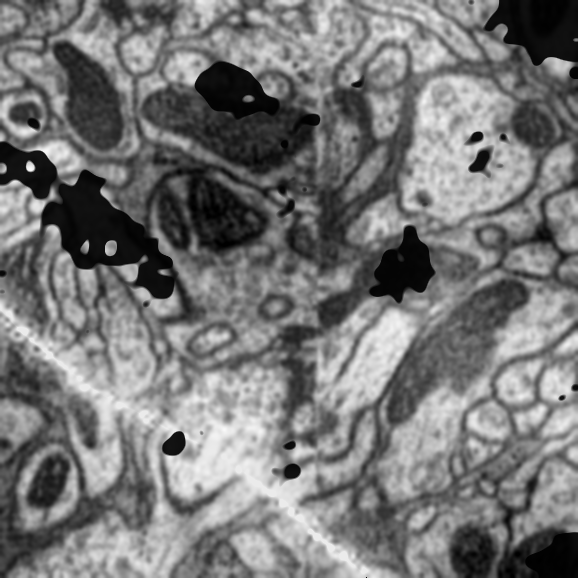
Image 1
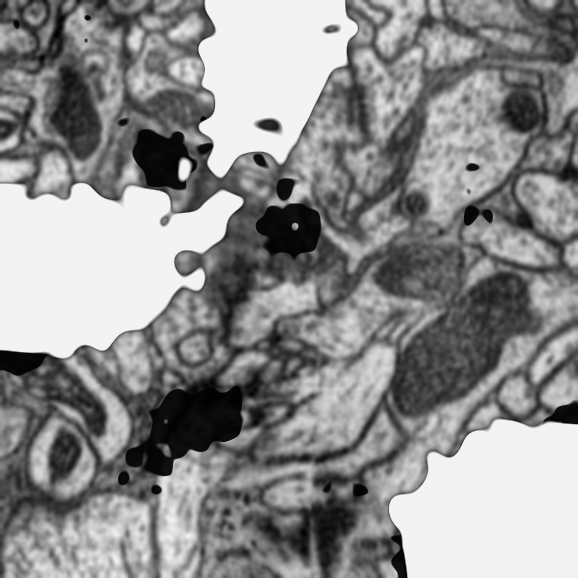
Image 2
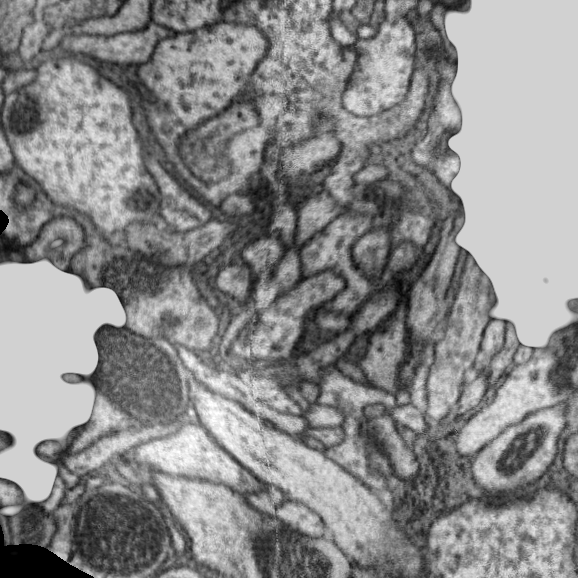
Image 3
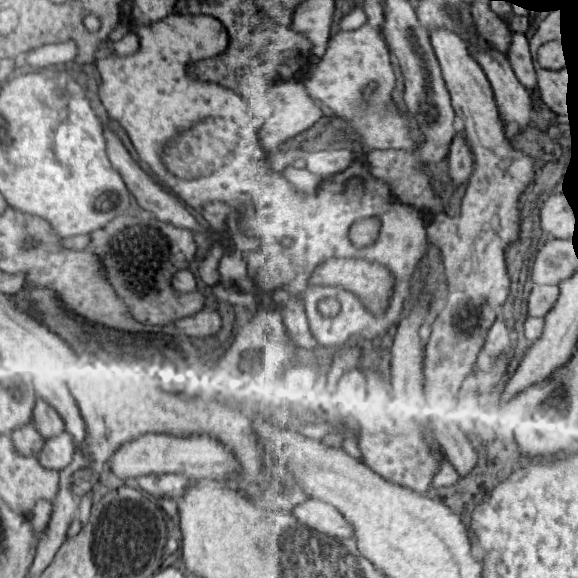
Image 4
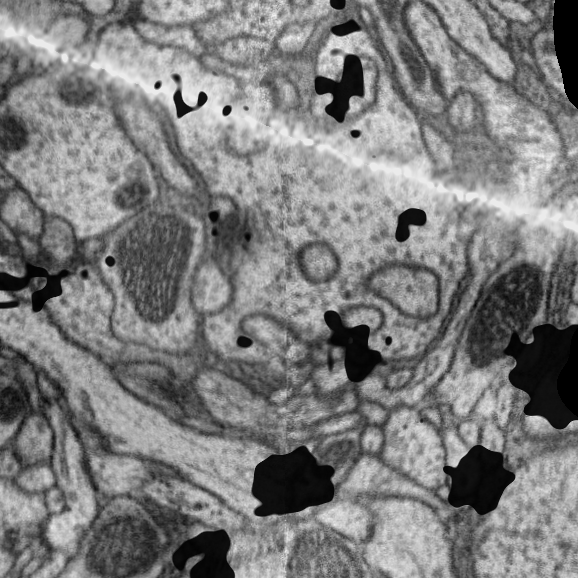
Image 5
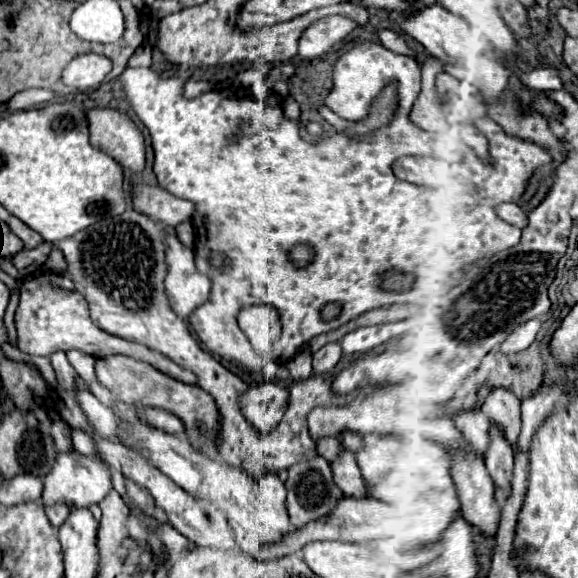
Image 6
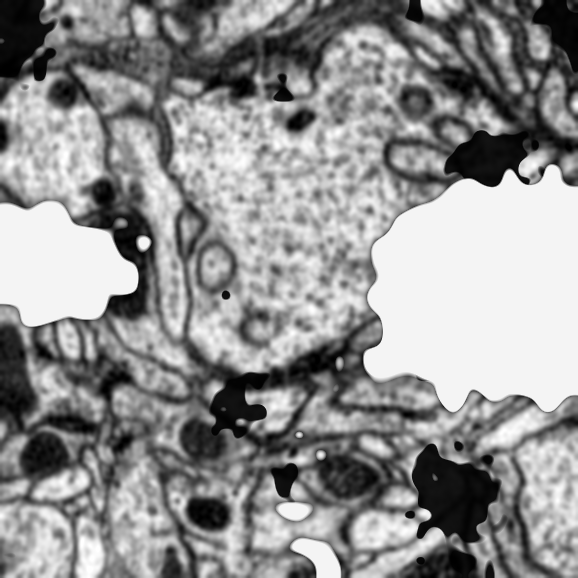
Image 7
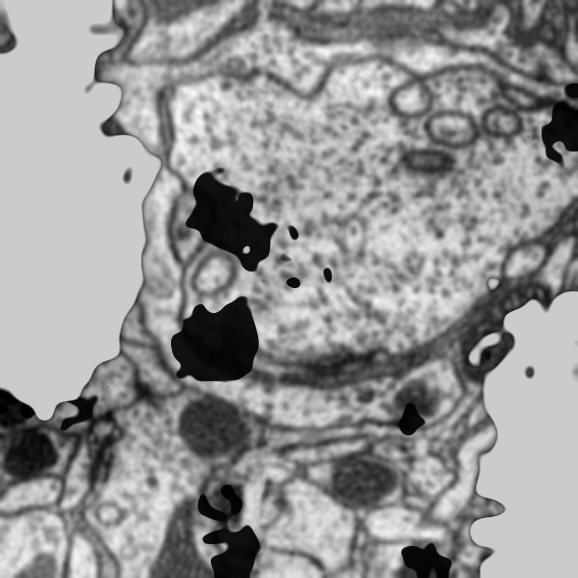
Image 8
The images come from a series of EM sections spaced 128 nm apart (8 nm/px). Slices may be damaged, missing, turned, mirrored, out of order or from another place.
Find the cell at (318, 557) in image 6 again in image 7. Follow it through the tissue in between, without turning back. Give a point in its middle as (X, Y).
(375, 530)

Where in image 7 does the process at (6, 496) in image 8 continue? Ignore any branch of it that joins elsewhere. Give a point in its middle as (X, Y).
(66, 484)

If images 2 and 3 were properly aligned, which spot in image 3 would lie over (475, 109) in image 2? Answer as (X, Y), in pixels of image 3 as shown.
(86, 106)

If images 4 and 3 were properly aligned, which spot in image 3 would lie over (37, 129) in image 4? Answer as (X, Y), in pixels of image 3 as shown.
(54, 119)

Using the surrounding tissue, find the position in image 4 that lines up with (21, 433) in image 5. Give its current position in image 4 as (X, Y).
(27, 425)

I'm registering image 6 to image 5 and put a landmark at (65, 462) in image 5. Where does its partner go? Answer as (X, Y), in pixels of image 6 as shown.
(55, 458)

